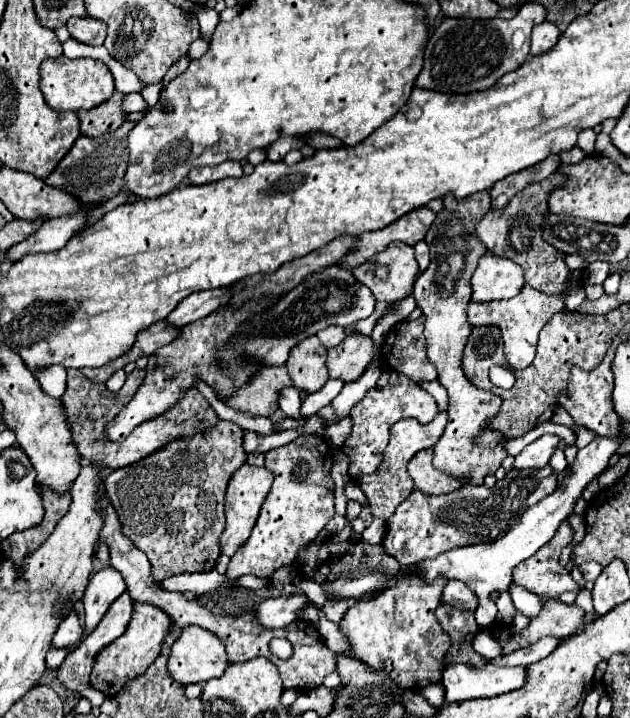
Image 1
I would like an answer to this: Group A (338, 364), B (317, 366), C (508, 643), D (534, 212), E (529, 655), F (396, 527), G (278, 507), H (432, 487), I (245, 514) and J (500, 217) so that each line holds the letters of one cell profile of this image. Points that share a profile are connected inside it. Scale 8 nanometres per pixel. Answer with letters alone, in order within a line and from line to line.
A
B
C
D J
E
F
G
H
I

